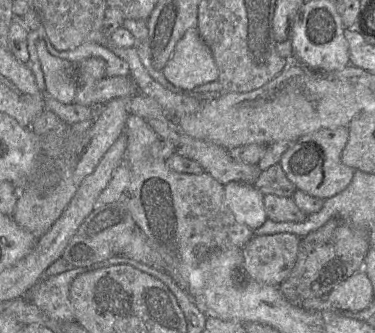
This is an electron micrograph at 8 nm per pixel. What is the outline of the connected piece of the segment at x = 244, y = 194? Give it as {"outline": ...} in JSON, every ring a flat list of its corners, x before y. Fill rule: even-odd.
{"outline":[[230,182,224,185,224,196,229,212,250,229,267,220,263,194,253,184]]}

